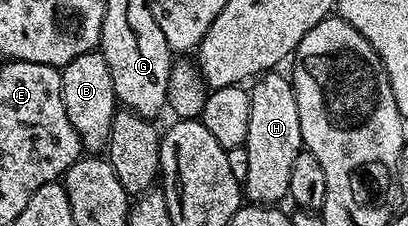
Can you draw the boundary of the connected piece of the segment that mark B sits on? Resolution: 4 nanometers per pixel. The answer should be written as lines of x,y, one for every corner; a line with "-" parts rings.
100,51
76,55
67,65
61,66
64,111
82,140
83,150
98,155
109,146
110,128
116,112
116,98
112,87
112,75
104,55

